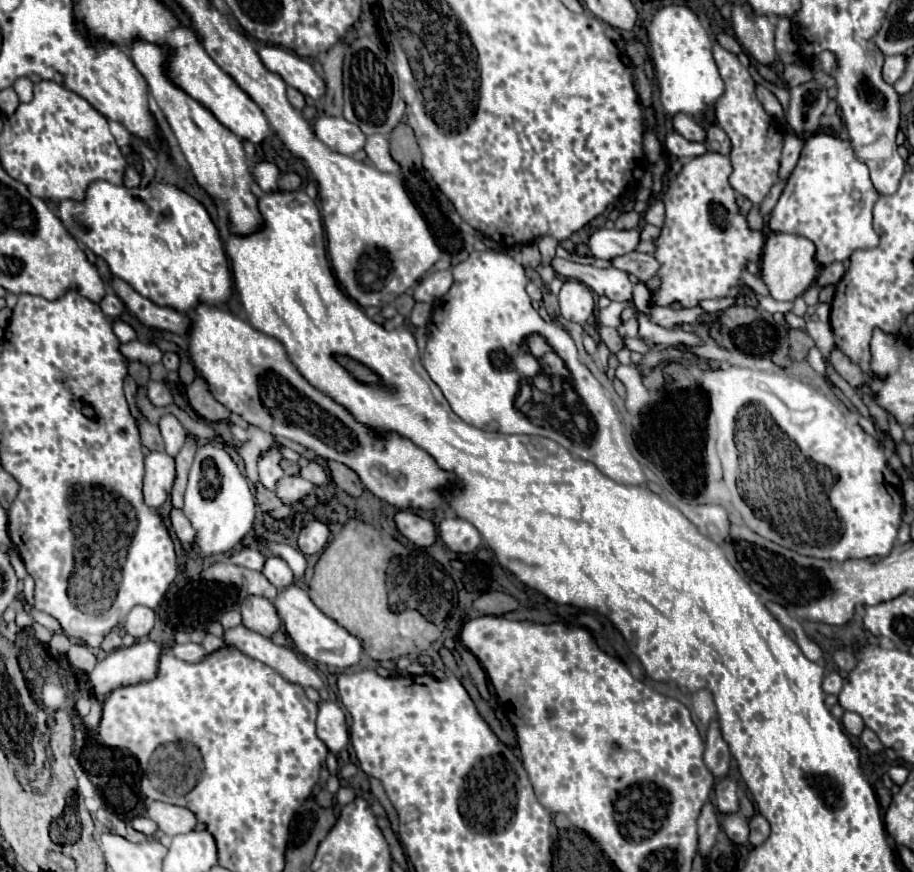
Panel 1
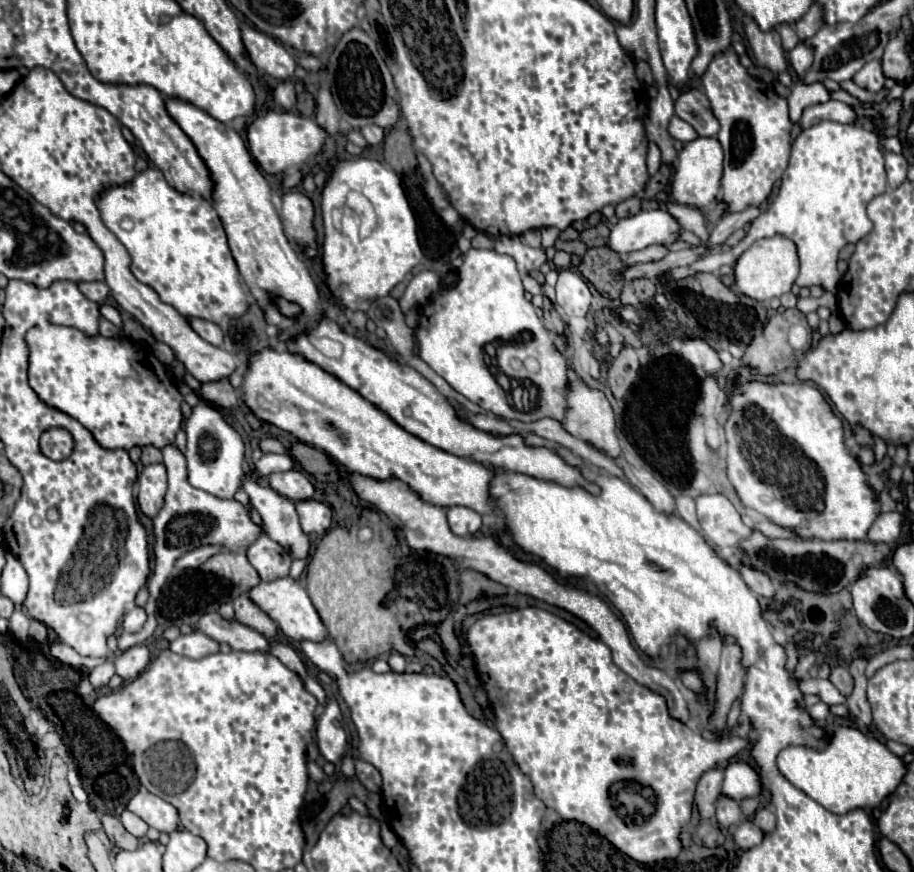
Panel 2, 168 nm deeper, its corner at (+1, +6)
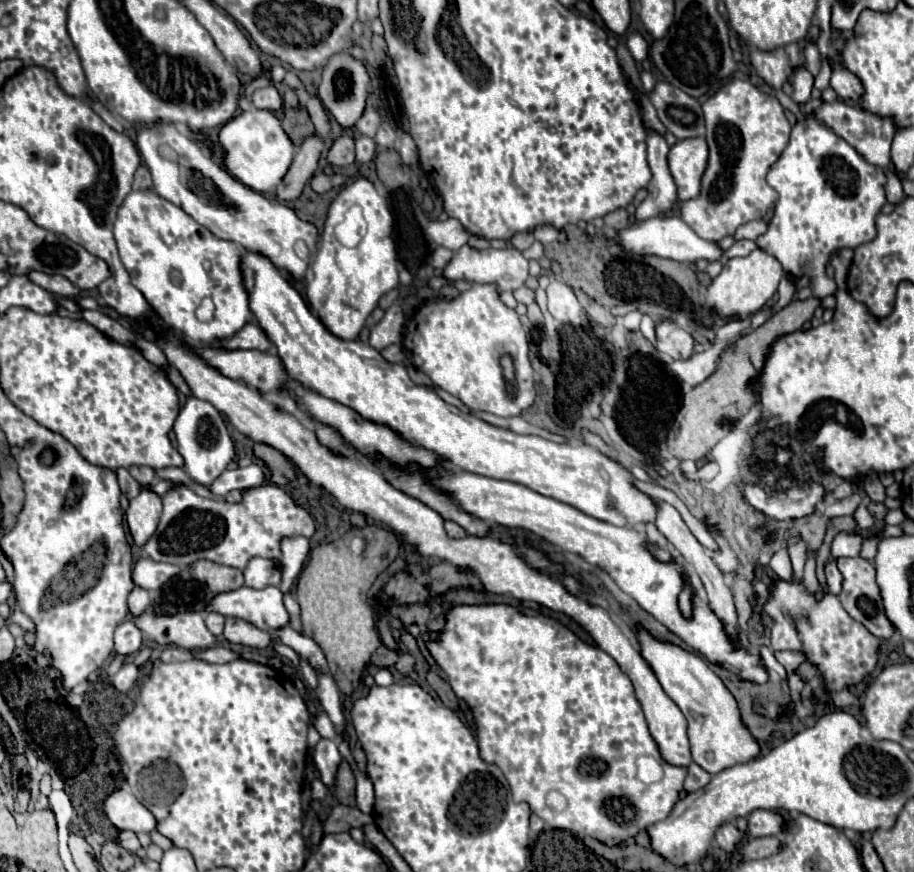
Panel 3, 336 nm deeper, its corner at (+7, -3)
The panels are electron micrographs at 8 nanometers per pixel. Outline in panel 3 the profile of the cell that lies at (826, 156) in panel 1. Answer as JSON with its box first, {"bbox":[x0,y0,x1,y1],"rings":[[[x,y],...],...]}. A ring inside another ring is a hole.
{"bbox":[756,116,886,298],"rings":[[[814,116],[800,118],[790,132],[790,142],[780,154],[780,158],[772,164],[766,176],[768,184],[778,192],[778,204],[774,208],[774,216],[768,224],[766,234],[762,234],[756,244],[760,250],[774,256],[784,272],[792,278],[810,276],[814,296],[826,298],[834,294],[837,284],[826,276],[826,264],[830,256],[840,248],[856,248],[876,238],[876,216],[880,208],[886,204],[886,174],[882,168],[868,164],[844,138],[836,136],[826,124],[818,122]]]}

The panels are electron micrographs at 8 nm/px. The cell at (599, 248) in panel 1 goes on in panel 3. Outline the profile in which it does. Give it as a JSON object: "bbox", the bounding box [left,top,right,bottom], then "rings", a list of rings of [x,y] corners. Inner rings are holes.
{"bbox":[618,216,724,264],"rings":[[[658,216],[658,218],[650,218],[646,222],[638,222],[638,224],[632,224],[630,228],[624,228],[620,234],[618,234],[618,242],[620,246],[624,246],[628,252],[636,252],[636,254],[654,254],[654,256],[660,256],[660,258],[670,258],[670,260],[676,260],[676,262],[684,262],[684,264],[690,264],[690,262],[696,262],[696,260],[708,260],[708,262],[716,262],[722,258],[724,250],[716,244],[716,242],[710,242],[710,240],[704,240],[700,236],[696,236],[696,232],[684,224],[682,218],[678,216]]]}

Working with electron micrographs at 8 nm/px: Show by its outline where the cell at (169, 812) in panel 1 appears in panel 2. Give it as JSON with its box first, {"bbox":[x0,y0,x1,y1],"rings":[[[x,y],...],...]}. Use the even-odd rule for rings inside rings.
{"bbox":[128,787,180,833],"rings":[[[140,787],[140,791],[130,799],[128,809],[142,817],[150,827],[164,833],[172,833],[180,825],[178,809],[166,803],[162,797],[148,793],[144,787]]]}

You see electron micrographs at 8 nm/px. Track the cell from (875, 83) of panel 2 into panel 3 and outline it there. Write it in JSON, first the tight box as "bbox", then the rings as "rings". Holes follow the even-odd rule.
{"bbox":[830,68,864,100],"rings":[[[834,68],[832,70],[830,86],[834,88],[834,92],[842,100],[858,100],[864,94],[864,88],[862,88],[862,82],[858,80],[858,76],[854,76],[852,72],[848,72],[844,68]]]}

